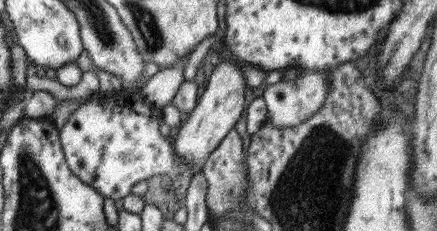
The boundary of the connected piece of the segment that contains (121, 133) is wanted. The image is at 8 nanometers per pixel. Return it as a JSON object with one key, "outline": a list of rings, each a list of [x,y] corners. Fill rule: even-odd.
{"outline":[[[95,96],[82,102],[69,114],[57,131],[57,136],[70,172],[97,190],[103,198],[108,197],[112,200],[122,198],[130,192],[130,188],[136,182],[157,174],[167,174],[173,180],[174,202],[178,204],[185,197],[186,187],[192,176],[191,166],[175,155],[168,139],[160,134],[157,129],[160,120],[160,109],[154,106],[150,108],[149,104],[144,104],[140,100],[128,100],[128,98],[101,100]]]}

